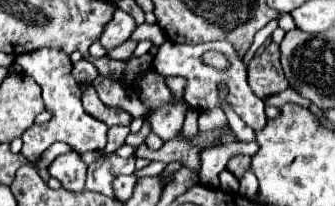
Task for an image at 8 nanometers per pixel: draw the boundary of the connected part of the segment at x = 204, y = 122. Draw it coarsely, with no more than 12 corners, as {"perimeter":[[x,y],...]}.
{"perimeter":[[220,108],[201,111],[200,131],[213,130],[227,123]]}

